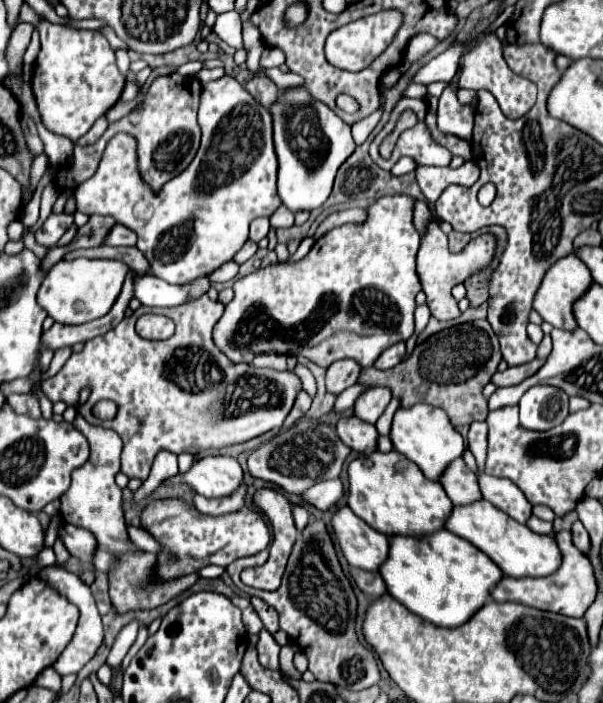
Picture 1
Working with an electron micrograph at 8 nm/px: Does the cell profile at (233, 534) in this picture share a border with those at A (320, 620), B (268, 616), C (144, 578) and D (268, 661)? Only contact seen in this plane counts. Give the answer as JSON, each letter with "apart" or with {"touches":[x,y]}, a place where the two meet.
{"A":{"touches":[246,555]},"B":"apart","C":{"touches":[169,578]},"D":"apart"}

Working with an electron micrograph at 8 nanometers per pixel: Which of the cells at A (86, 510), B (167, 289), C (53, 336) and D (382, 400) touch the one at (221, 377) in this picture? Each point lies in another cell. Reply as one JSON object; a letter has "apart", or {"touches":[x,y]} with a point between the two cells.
{"A":{"touches":[106,428]},"B":{"touches":[173,306]},"C":{"touches":[105,332]},"D":"apart"}

